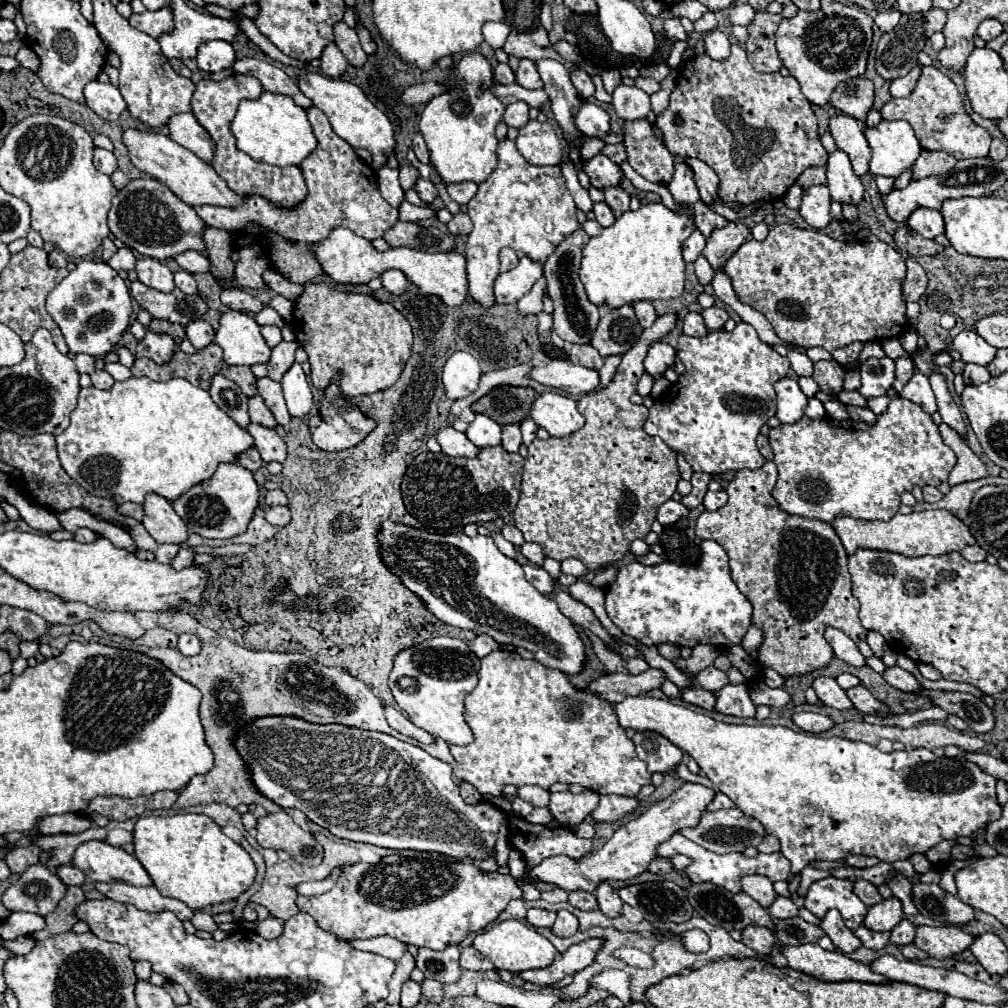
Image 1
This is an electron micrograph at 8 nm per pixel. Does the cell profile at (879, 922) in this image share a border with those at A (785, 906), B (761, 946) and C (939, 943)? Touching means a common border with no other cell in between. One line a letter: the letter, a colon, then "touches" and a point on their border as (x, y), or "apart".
A: apart
B: apart
C: apart

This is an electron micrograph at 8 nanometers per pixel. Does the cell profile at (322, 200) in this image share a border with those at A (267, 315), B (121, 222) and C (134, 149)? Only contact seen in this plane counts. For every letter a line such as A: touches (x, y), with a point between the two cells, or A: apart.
A: apart
B: touches (199, 216)
C: touches (220, 205)

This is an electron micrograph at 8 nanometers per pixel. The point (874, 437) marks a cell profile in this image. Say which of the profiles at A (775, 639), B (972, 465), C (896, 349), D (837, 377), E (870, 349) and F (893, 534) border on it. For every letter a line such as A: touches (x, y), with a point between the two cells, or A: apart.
A: touches (781, 507)
B: touches (950, 448)
C: apart
D: apart
E: apart
F: touches (864, 519)

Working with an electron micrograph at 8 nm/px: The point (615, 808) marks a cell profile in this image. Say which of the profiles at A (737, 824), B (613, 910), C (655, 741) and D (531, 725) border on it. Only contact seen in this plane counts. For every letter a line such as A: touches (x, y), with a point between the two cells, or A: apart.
A: apart
B: apart
C: apart
D: touches (618, 794)

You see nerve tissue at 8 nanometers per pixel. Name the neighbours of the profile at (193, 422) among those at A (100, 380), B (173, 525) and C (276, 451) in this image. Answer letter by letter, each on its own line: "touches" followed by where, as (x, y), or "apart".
A: touches (103, 388)
B: touches (158, 494)
C: touches (251, 436)

